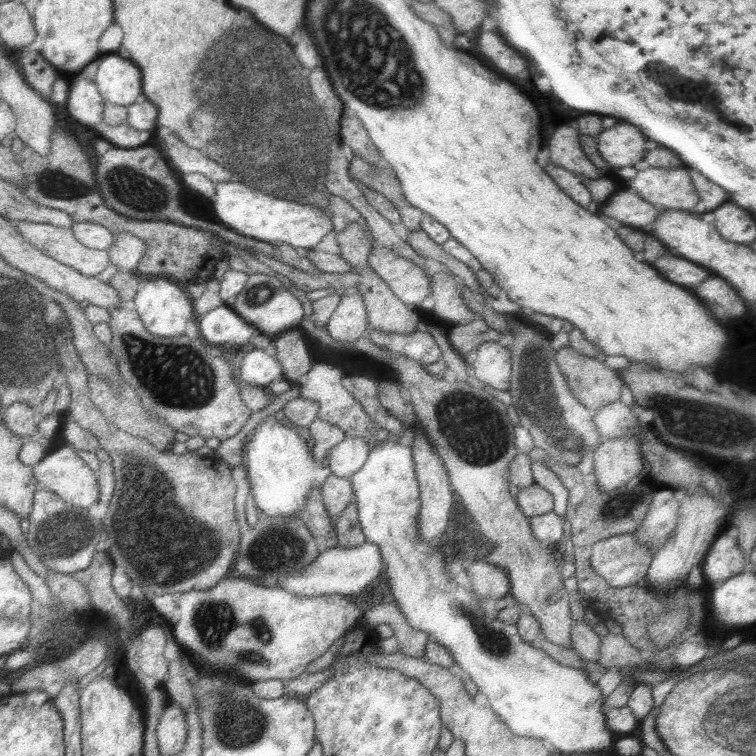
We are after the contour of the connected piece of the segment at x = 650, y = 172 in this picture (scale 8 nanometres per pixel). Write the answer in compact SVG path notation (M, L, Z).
M647 168L629 180L629 190L659 210L691 212L699 194L683 168Z

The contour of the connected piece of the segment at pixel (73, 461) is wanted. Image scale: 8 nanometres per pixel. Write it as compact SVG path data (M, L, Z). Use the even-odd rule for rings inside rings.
M71 446L55 448L53 452L45 454L45 458L31 468L33 468L35 480L39 482L39 488L55 492L61 500L65 500L77 512L85 512L93 502L99 500L99 484L97 484L95 472L89 470L89 466L75 454L75 450Z

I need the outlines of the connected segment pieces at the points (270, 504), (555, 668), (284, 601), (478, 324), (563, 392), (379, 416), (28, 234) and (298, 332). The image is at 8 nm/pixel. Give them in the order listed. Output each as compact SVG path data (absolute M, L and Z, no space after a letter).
M275 414L259 422L249 434L243 460L247 462L249 494L253 496L255 506L261 510L261 514L273 518L301 514L309 492L313 488L321 488L327 476L331 476L331 470L323 468L321 460L315 460L307 448L307 442L295 430L291 430L287 424L277 424Z
M389 440L377 442L369 450L367 462L347 480L353 486L365 542L375 544L381 552L385 580L401 616L409 622L409 628L423 632L451 654L455 670L467 676L479 694L487 696L487 706L507 728L515 736L543 740L551 752L559 750L561 754L607 752L613 748L611 730L605 724L605 714L601 714L605 700L593 678L559 666L545 652L525 644L517 634L517 626L485 616L477 606L477 594L455 584L449 576L449 558L437 542L419 540L421 500L411 446Z
M225 576L209 590L191 590L177 596L179 620L171 630L177 646L193 658L197 666L207 670L231 670L235 676L247 680L281 680L289 682L295 676L305 674L309 662L321 658L335 640L343 638L347 630L361 620L359 608L353 598L329 594L329 596L295 596L269 582L253 582L251 578Z
M473 320L473 322L467 322L465 326L453 326L447 334L447 340L451 344L451 348L465 360L469 360L467 354L475 352L481 344L485 342L497 342L503 334L489 328L485 320Z
M517 320L517 326L509 332L513 336L511 350L511 404L517 408L519 428L529 430L533 438L533 446L541 448L547 456L557 462L563 462L569 468L577 468L579 460L587 452L595 452L603 438L597 434L593 416L595 412L583 406L575 396L569 392L569 386L559 372L555 362L557 352L549 348L549 340L541 336L531 324Z
M349 376L351 380L351 394L353 398L363 406L367 416L379 426L379 430L387 430L389 434L399 434L399 438L405 434L407 428L399 424L395 416L391 416L379 402L379 386L373 376Z
M13 222L13 228L29 240L35 248L39 248L49 258L75 268L85 278L97 278L103 268L111 264L109 254L105 250L93 250L75 240L71 228L55 228L49 224L29 224L29 222Z
M293 326L277 336L271 338L273 344L275 344L275 360L281 364L281 370L283 370L283 380L291 382L291 384L297 384L301 376L305 376L311 366L315 364L311 360L311 354L309 354L309 338L305 336L305 332L301 330L301 326Z

